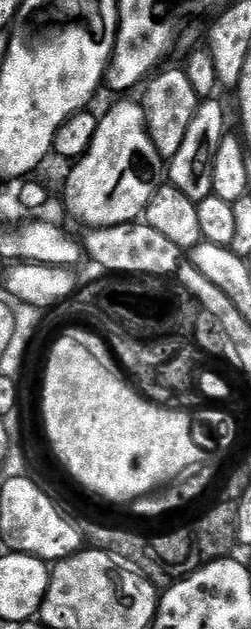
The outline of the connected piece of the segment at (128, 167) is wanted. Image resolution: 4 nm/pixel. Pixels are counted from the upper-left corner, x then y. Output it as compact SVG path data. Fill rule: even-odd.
M119 102L106 115L99 119L97 136L86 154L74 163L71 175L67 178L67 196L73 213L87 218L88 227L106 228L125 226L129 222L142 219L147 213L147 205L155 195L157 187L165 174L165 160L157 152L151 134L147 130L147 112L142 105L135 102Z

